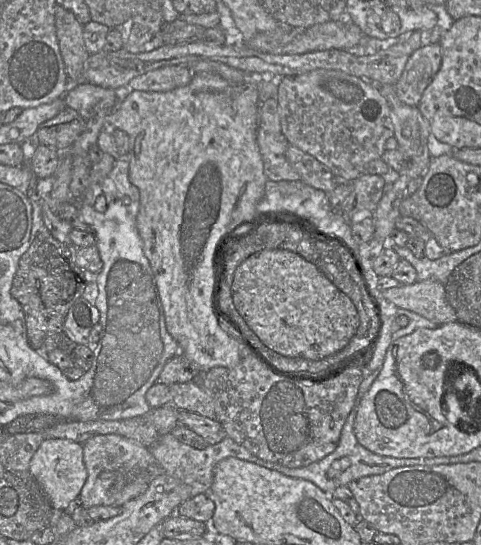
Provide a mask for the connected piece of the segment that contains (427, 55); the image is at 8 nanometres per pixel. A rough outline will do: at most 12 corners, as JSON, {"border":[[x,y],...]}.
{"border":[[440,43],[409,57],[395,85],[398,98],[418,107],[440,69]]}

